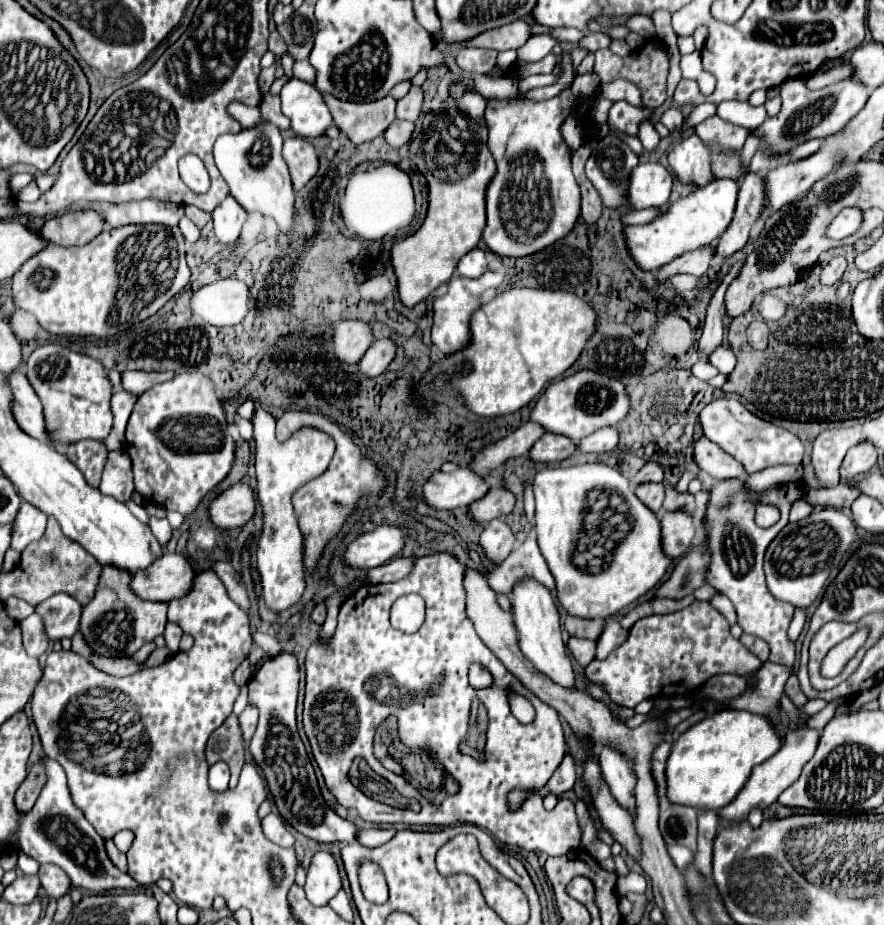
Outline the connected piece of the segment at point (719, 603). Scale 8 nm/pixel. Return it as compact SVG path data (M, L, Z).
M717 593L713 599L709 599L709 605L717 609L729 621L729 625L735 625L735 609L733 609L733 603L725 595Z

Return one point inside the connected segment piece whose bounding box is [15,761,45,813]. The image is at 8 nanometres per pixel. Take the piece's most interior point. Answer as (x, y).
(27, 794)

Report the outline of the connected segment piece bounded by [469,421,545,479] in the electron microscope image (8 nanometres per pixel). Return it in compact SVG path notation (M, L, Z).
M531 421L525 423L523 427L519 427L517 431L509 433L507 437L499 439L497 443L487 445L485 449L481 449L469 463L469 467L483 479L489 477L491 471L503 467L509 459L515 459L519 455L529 453L529 449L533 447L533 441L537 441L545 431L541 429L541 425L533 425Z

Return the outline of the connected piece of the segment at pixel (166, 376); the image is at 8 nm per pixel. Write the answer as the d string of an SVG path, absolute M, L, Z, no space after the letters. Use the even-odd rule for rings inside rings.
M123 371L121 373L121 383L123 389L133 393L133 395L141 395L147 389L151 389L157 383L165 383L173 377L175 373L147 373L147 371Z

